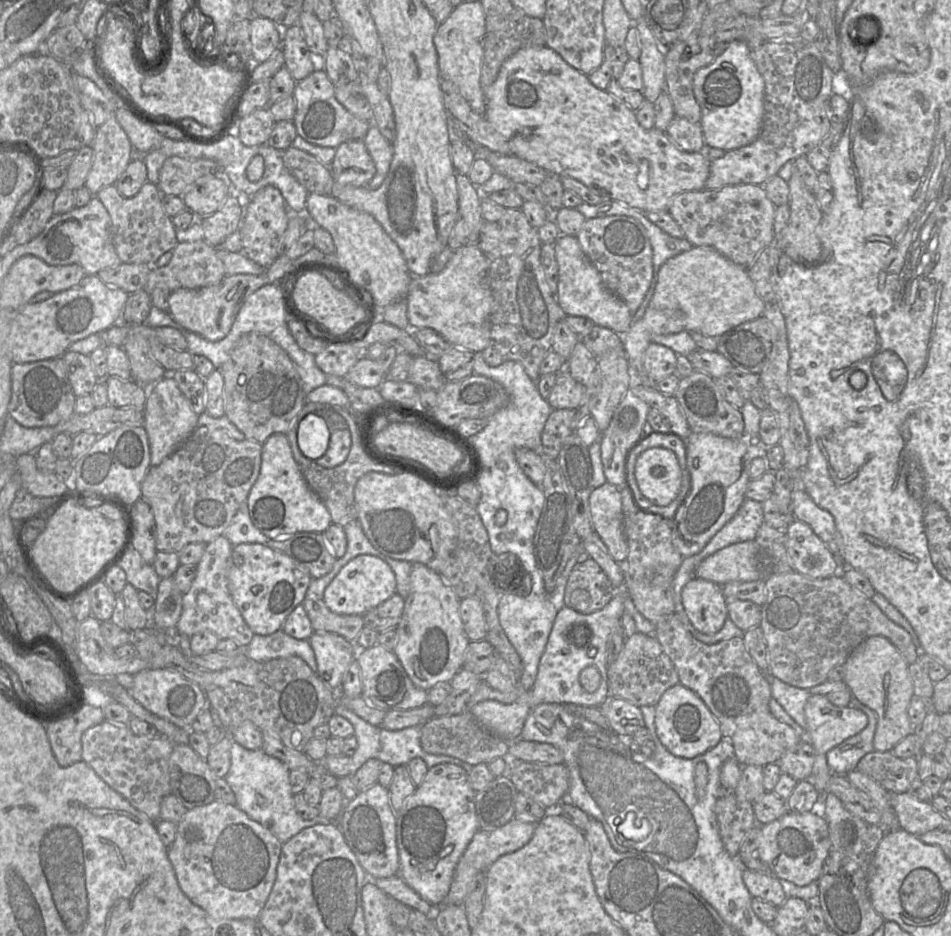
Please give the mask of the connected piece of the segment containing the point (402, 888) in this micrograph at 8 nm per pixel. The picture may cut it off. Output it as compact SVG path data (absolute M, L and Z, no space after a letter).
M399 875L389 878L369 877L369 882L384 891L390 898L402 902L411 909L417 909L426 915L431 915L433 918L437 906L422 899Z

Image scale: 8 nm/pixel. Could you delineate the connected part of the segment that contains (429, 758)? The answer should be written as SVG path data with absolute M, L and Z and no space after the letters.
M337 703L334 713L348 720L354 728L354 737L357 740L357 748L351 756L355 767L361 766L369 759L377 759L383 763L392 765L393 767L406 766L412 759L423 759L429 768L440 764L454 764L462 767L467 772L470 772L475 765L468 764L458 758L447 755L434 755L425 752L420 743L421 728L413 726L401 730L387 730L380 726L373 726L359 717L357 714L349 710L346 706Z

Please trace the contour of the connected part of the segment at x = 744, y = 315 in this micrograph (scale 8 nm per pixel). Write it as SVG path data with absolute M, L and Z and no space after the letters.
M693 246L690 250L682 252L682 253L668 259L657 271L656 282L653 287L653 292L648 301L648 304L646 306L643 316L639 320L633 321L632 325L625 333L620 334L621 338L622 338L623 350L627 355L629 365L631 367L632 386L640 385L640 384L655 384L655 383L651 383L648 379L646 379L644 377L643 367L642 367L644 352L645 352L648 344L650 342L652 342L652 339L654 336L667 335L667 334L678 333L681 331L687 331L689 333L698 332L700 334L703 334L703 335L709 336L709 337L720 337L723 334L725 334L726 332L732 330L733 328L735 328L736 326L738 326L742 323L759 318L760 316L762 316L763 310L764 310L764 303L763 303L762 299L757 295L754 283L747 273L747 269L732 262L731 260L726 258L724 255L722 255L720 252L718 252L716 249L714 249L713 247L711 247L711 246Z

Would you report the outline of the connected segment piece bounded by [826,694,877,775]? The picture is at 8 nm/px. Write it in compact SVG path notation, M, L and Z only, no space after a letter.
M852 694L849 707L865 713L868 717L868 725L858 735L846 739L826 754L828 765L833 774L846 775L850 771L856 770L860 759L867 753L874 751L876 713L860 703Z

